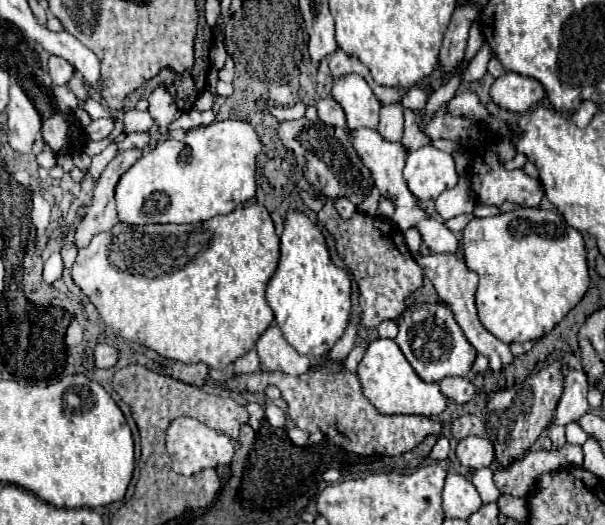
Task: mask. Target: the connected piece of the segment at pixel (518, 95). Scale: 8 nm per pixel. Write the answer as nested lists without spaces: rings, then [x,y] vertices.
[[[506,72],[504,76],[496,78],[494,84],[490,86],[492,102],[516,114],[522,114],[528,108],[536,106],[538,102],[544,100],[544,96],[546,92],[540,86],[540,82],[536,82],[534,78],[514,74],[514,72]]]

